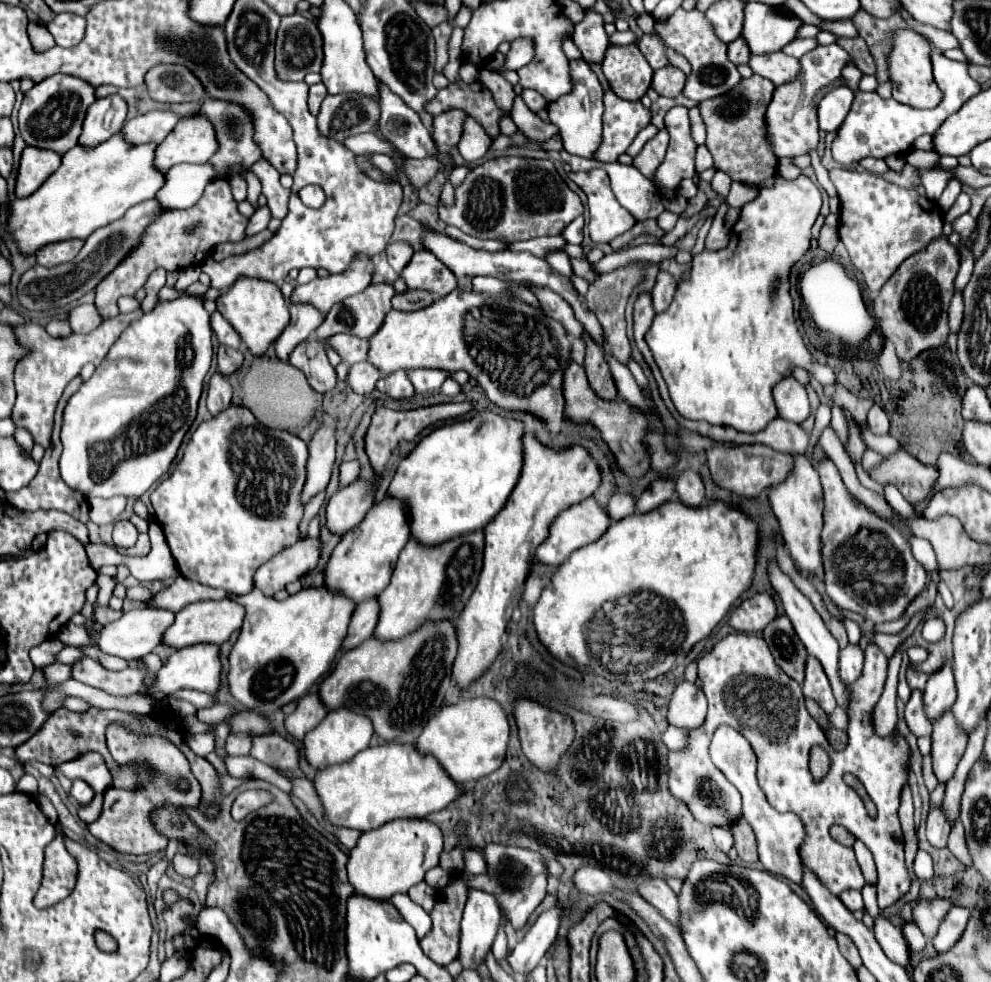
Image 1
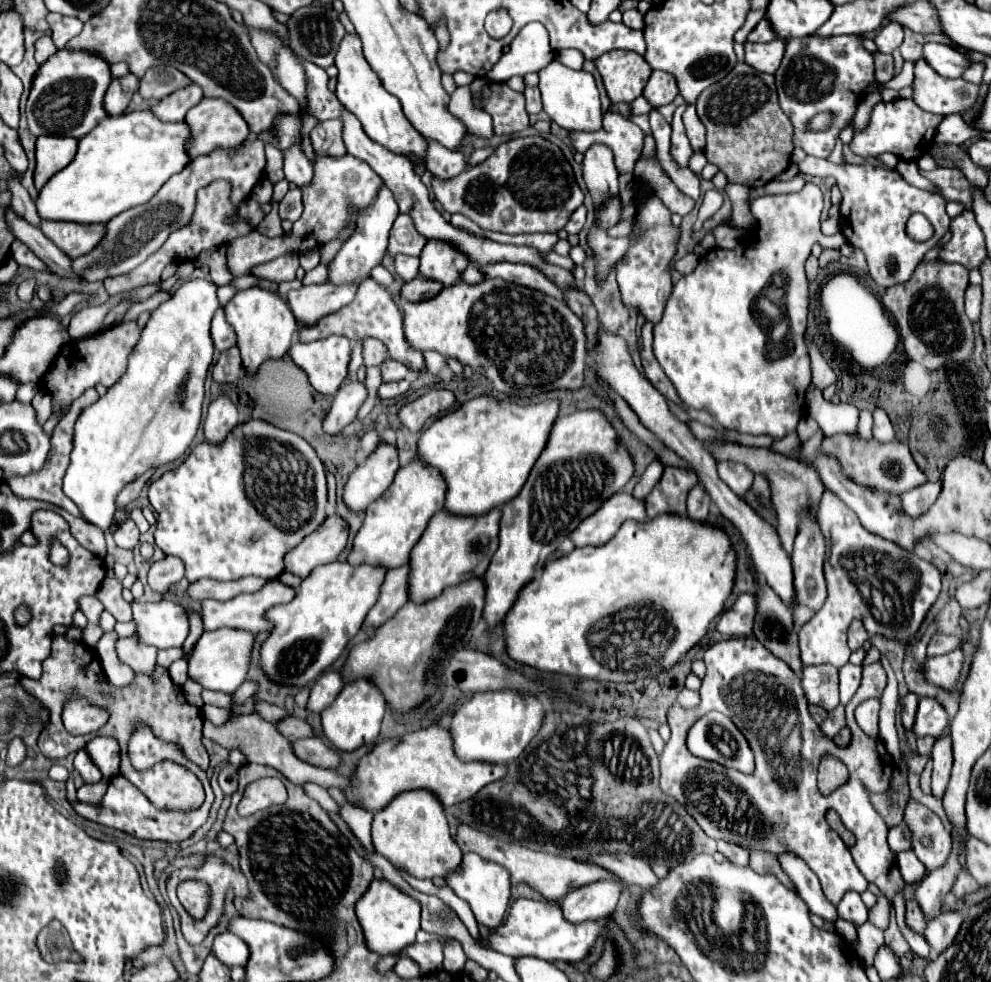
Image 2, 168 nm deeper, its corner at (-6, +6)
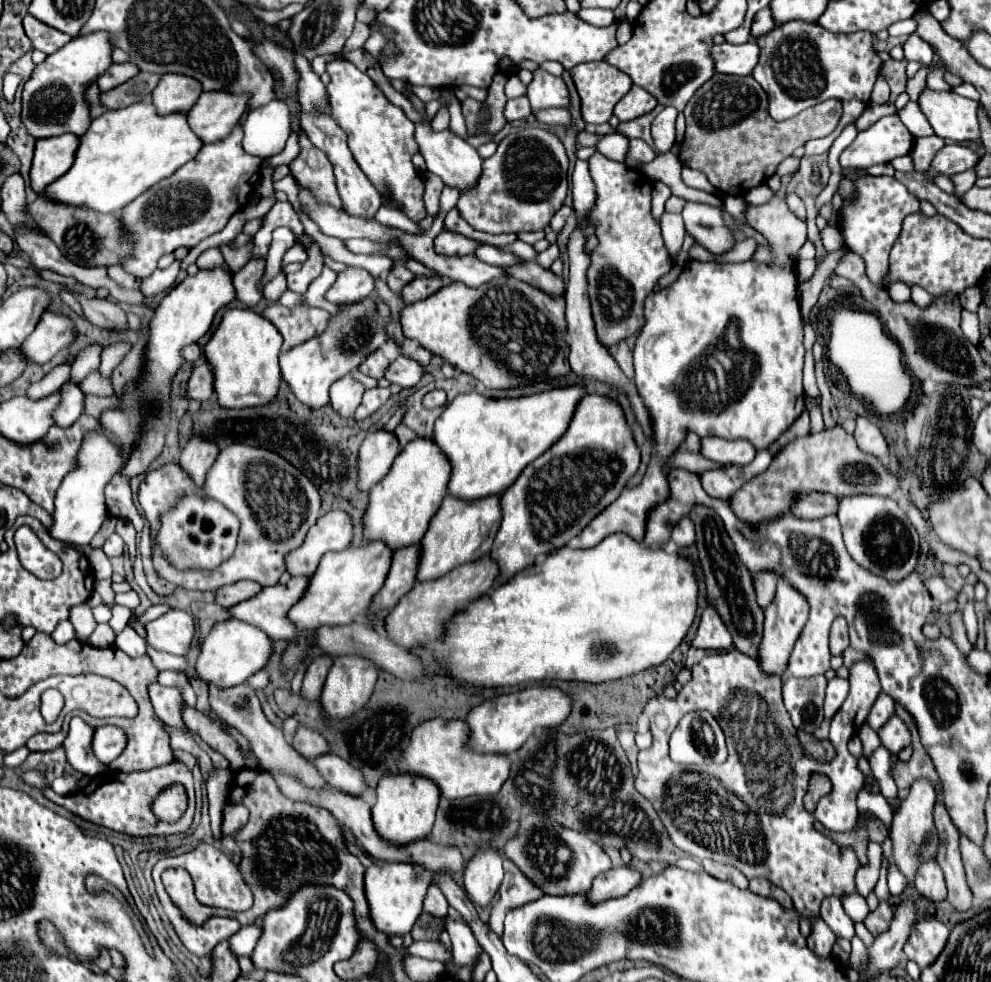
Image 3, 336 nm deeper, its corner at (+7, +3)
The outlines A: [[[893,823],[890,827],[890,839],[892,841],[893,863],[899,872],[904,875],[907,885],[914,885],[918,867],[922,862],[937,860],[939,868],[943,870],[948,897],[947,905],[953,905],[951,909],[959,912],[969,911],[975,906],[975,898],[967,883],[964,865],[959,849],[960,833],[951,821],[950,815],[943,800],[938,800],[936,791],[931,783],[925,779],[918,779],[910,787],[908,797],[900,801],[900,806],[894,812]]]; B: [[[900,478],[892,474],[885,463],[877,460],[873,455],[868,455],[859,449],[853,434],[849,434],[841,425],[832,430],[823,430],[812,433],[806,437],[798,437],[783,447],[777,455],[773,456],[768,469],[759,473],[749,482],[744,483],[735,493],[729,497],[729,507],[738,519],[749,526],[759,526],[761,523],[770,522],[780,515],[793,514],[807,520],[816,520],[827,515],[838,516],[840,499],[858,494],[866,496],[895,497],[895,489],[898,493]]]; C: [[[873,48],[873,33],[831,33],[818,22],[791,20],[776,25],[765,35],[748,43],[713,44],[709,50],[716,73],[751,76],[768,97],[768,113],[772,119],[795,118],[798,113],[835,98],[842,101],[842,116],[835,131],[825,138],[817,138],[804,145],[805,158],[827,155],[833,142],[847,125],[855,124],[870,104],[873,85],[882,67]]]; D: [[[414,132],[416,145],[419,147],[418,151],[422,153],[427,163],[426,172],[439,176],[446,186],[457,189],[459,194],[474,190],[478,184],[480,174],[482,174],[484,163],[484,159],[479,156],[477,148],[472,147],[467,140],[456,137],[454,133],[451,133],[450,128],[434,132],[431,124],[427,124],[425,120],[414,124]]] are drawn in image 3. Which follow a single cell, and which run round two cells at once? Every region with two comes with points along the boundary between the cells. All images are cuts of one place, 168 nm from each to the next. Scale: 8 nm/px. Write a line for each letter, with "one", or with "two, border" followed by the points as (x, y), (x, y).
A: two, border (937, 799), (933, 807), (933, 822), (939, 842), (936, 859)
B: two, border (839, 499), (830, 493), (813, 491), (800, 497), (789, 509), (790, 513)
C: two, border (753, 39), (758, 47), (758, 58), (750, 72), (751, 75)
D: one

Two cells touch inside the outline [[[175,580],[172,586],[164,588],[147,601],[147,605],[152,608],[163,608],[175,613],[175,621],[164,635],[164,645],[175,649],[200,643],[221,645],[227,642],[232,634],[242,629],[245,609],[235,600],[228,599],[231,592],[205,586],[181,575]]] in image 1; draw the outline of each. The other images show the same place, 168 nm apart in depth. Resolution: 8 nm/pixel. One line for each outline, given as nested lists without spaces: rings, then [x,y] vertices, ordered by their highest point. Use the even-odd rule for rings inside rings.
[[[177,576],[174,584],[168,588],[164,588],[161,592],[156,593],[147,601],[147,605],[152,608],[163,608],[169,612],[178,613],[189,606],[193,602],[201,600],[222,600],[228,598],[231,592],[226,590],[218,590],[218,588],[211,588],[188,580],[184,576]]]
[[[228,598],[218,601],[201,600],[193,602],[189,606],[185,606],[182,611],[175,613],[175,621],[166,630],[163,644],[175,649],[200,643],[224,644],[231,638],[232,634],[242,629],[244,616],[244,606]]]

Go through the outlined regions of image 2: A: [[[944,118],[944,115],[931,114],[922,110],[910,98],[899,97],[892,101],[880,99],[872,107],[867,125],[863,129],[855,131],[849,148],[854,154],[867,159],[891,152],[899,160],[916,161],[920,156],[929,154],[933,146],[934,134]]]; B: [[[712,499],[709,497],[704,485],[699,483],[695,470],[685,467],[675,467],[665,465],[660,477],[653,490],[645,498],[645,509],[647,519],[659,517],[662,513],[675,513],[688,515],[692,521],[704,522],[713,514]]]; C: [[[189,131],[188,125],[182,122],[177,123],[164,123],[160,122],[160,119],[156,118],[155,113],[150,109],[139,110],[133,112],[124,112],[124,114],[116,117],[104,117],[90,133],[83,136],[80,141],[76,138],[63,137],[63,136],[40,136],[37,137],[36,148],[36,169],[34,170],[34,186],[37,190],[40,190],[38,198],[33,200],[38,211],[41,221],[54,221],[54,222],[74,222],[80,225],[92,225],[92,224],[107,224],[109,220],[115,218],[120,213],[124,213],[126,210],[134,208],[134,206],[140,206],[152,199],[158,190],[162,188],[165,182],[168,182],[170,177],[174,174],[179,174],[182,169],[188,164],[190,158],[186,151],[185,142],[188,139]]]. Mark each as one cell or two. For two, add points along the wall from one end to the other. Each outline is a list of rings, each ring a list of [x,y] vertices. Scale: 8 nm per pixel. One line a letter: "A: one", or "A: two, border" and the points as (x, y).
A: one
B: two, border (698, 483), (687, 492), (687, 514)
C: two, border (78, 141), (76, 151), (71, 160), (40, 190)

